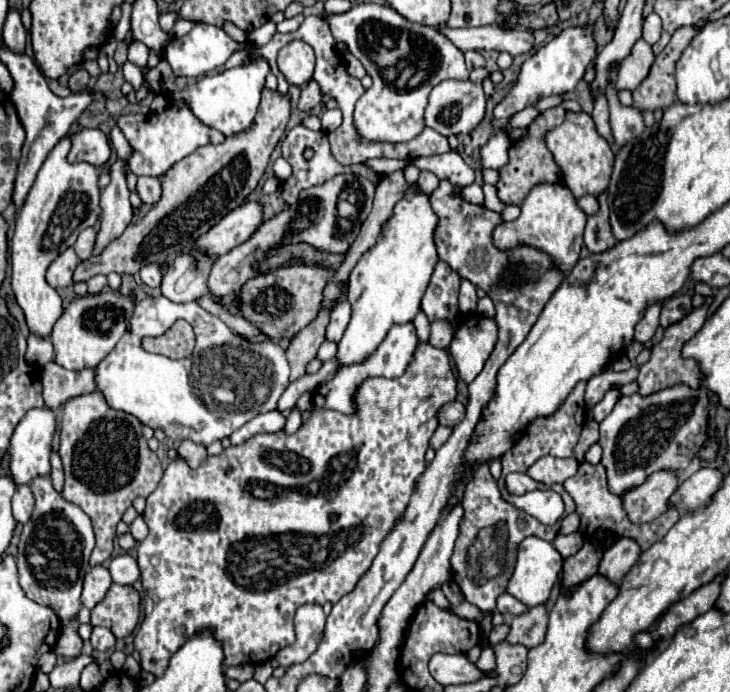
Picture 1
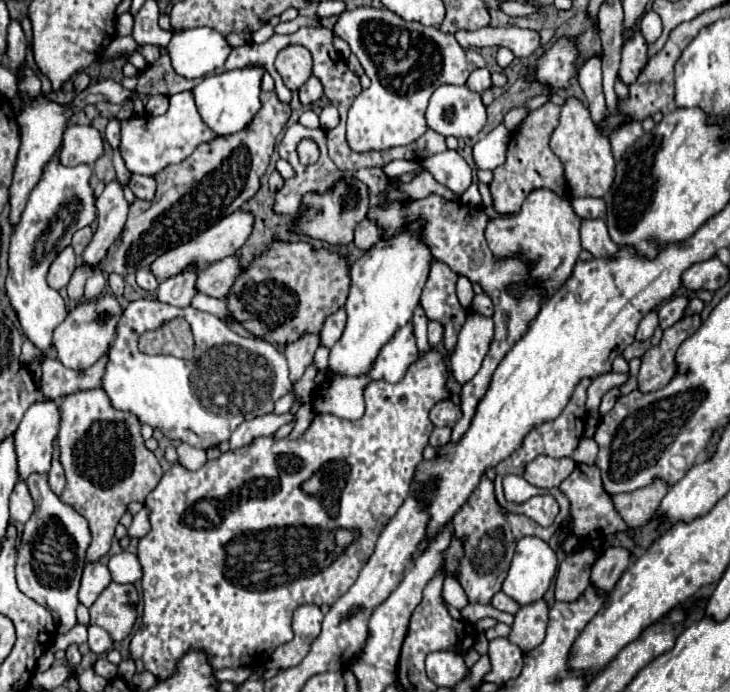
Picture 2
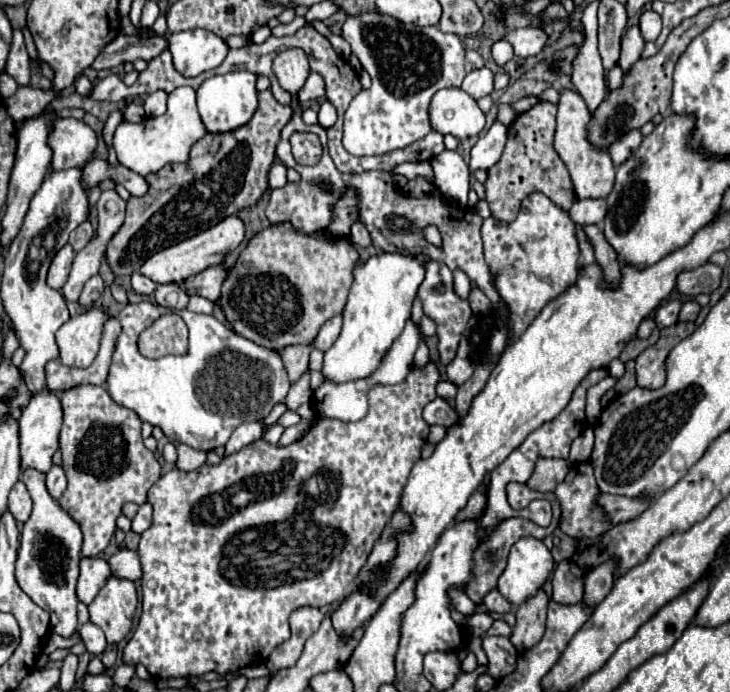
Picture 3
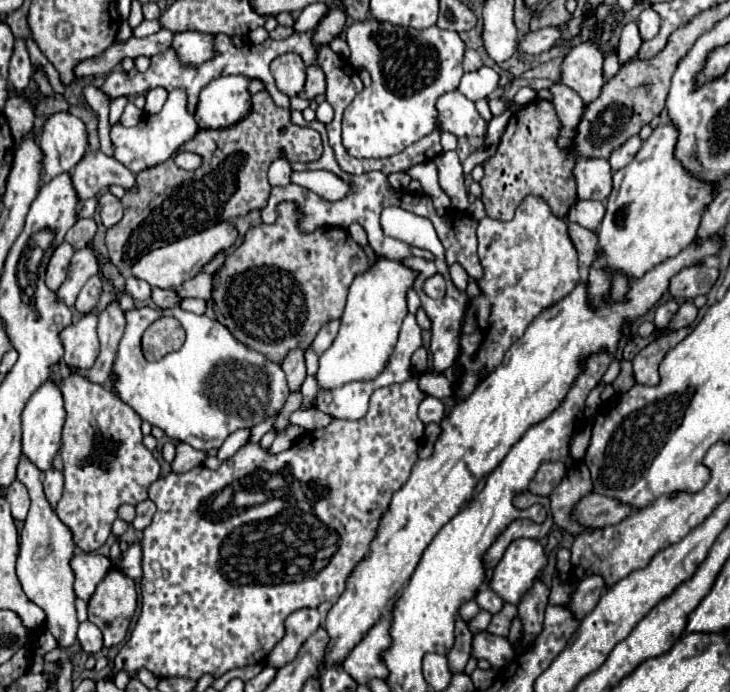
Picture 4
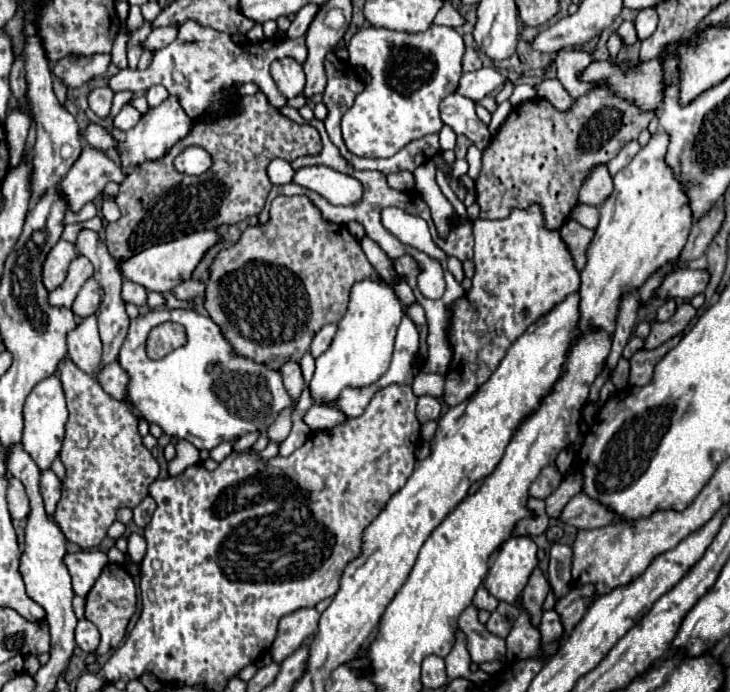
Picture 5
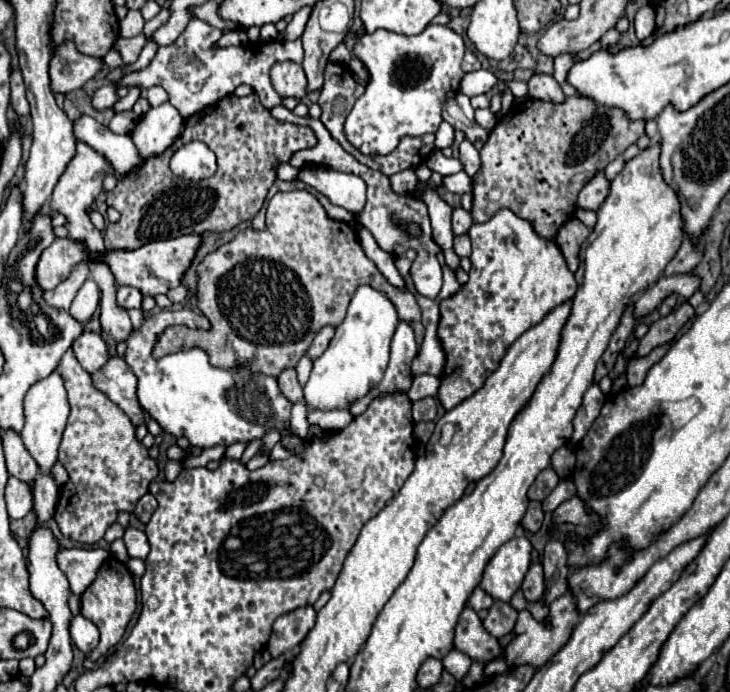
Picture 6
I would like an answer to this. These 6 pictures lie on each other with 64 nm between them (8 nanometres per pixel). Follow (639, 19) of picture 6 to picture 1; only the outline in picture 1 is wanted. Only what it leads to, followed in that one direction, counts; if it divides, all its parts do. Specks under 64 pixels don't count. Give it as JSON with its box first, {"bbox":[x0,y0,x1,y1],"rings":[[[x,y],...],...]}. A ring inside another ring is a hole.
{"bbox":[642,14,662,44],"rings":[[[650,14],[644,18],[644,34],[642,38],[648,42],[648,44],[656,44],[660,40],[660,32],[662,32],[662,22],[660,22],[660,16],[658,14]]]}

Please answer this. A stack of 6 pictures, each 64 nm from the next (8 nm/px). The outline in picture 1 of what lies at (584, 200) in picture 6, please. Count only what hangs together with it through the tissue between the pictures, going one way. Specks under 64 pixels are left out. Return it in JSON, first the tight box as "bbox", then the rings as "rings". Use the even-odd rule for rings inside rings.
{"bbox":[544,112,614,198],"rings":[[[566,112],[566,120],[560,126],[548,130],[544,136],[544,142],[546,142],[548,150],[552,152],[556,164],[560,166],[564,184],[574,192],[576,198],[580,198],[584,194],[598,196],[600,192],[604,192],[608,188],[614,152],[612,152],[612,148],[608,148],[608,144],[604,144],[604,140],[600,140],[596,126],[592,124],[592,118],[586,112],[582,112],[582,114]]]}

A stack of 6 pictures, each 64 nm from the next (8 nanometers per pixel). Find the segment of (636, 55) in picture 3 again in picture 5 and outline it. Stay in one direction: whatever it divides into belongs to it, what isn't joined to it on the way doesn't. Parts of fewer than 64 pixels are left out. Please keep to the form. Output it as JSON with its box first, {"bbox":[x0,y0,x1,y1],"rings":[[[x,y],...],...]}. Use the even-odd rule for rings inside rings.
{"bbox":[618,22,638,46],"rings":[[[624,22],[620,28],[618,28],[618,36],[622,40],[624,46],[632,46],[638,42],[638,34],[636,34],[636,28],[634,28],[634,22]]]}

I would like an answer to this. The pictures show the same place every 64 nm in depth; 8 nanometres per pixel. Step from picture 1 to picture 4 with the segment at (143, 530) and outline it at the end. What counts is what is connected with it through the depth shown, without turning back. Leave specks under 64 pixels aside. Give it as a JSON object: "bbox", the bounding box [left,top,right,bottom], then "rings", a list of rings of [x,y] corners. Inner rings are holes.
{"bbox":[132,500,156,530],"rings":[[[144,500],[144,502],[140,502],[140,504],[136,506],[136,518],[134,518],[132,526],[134,526],[136,530],[144,530],[144,528],[152,522],[154,512],[156,512],[156,506],[152,504],[152,500]]]}

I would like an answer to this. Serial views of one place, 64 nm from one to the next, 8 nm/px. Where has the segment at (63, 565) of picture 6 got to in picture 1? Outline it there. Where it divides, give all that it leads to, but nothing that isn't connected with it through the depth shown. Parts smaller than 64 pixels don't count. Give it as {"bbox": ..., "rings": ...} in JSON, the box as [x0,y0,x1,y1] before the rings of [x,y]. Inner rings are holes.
{"bbox":[82,566,112,608],"rings":[[[94,566],[88,576],[84,578],[84,592],[82,592],[82,604],[86,608],[94,608],[96,604],[102,602],[102,598],[106,596],[108,588],[112,586],[112,578],[110,572],[104,566]]]}

